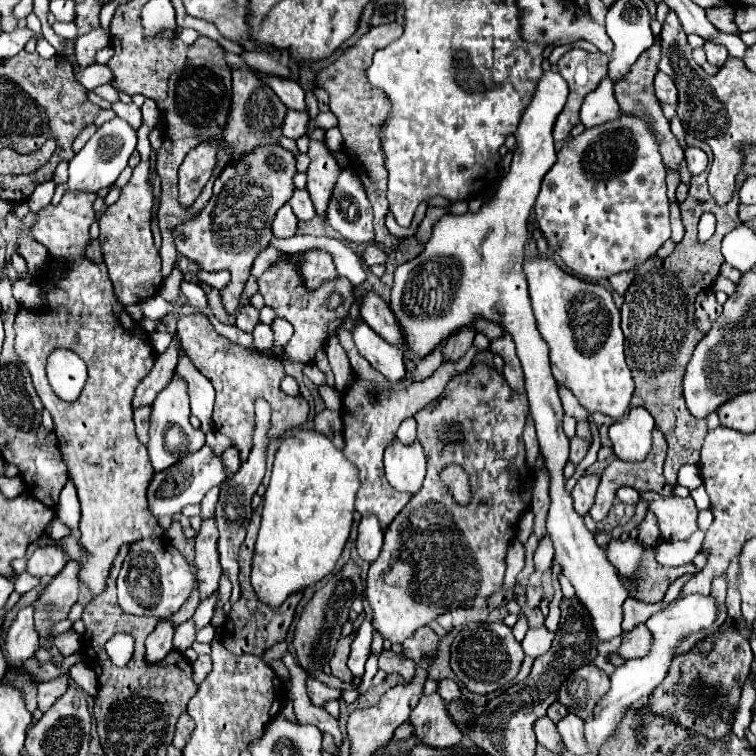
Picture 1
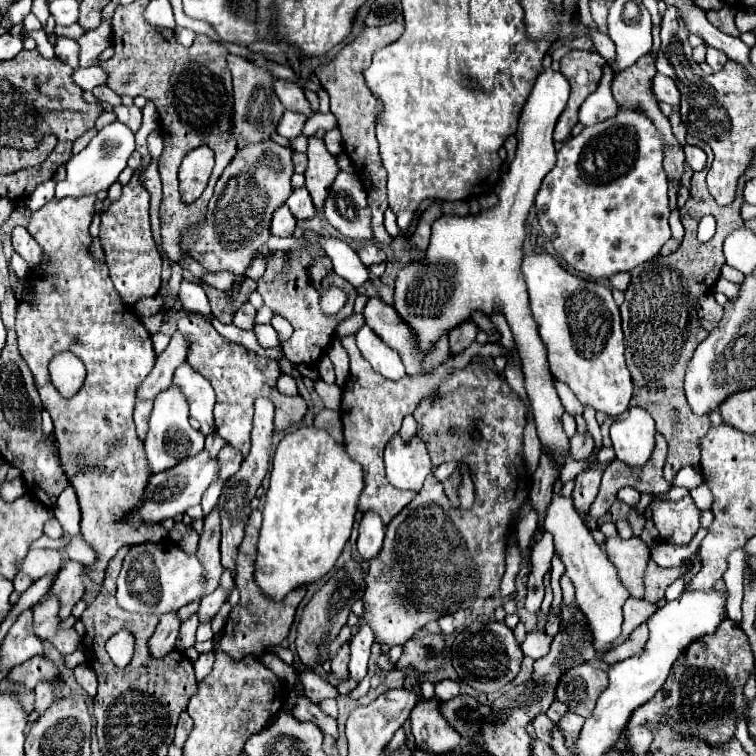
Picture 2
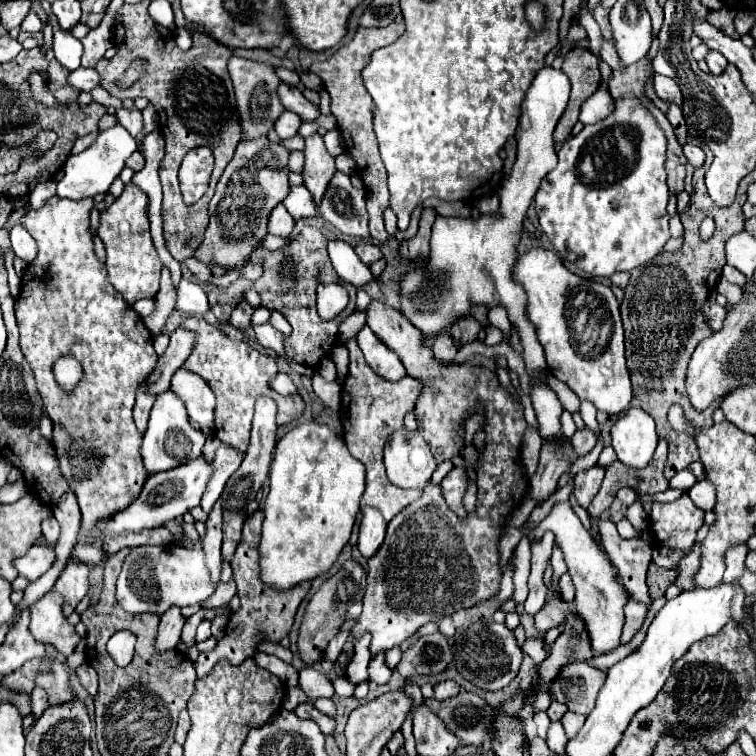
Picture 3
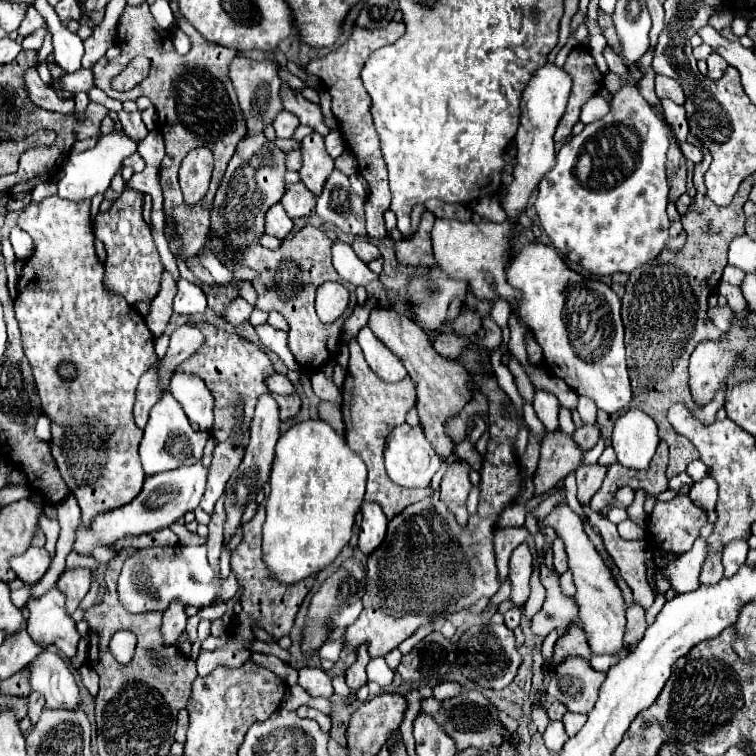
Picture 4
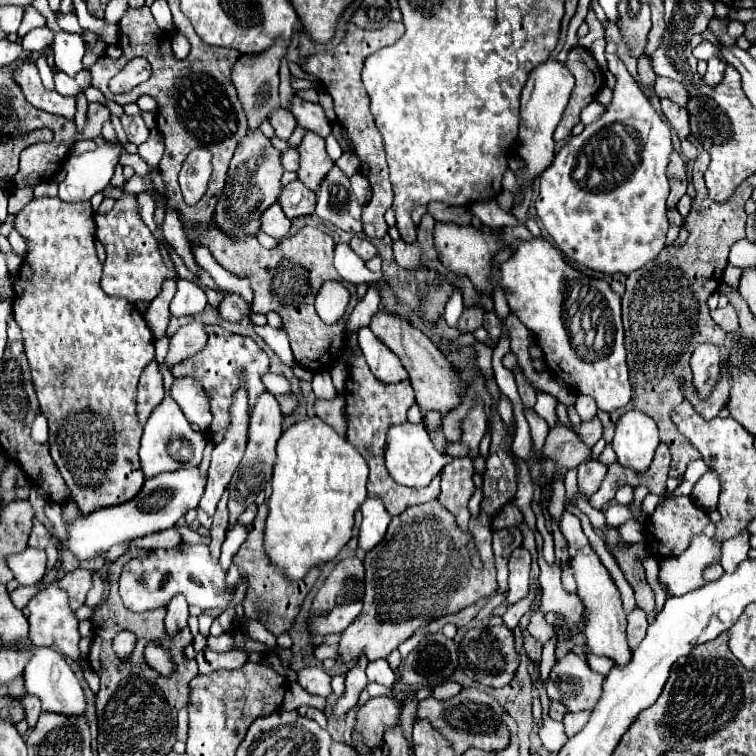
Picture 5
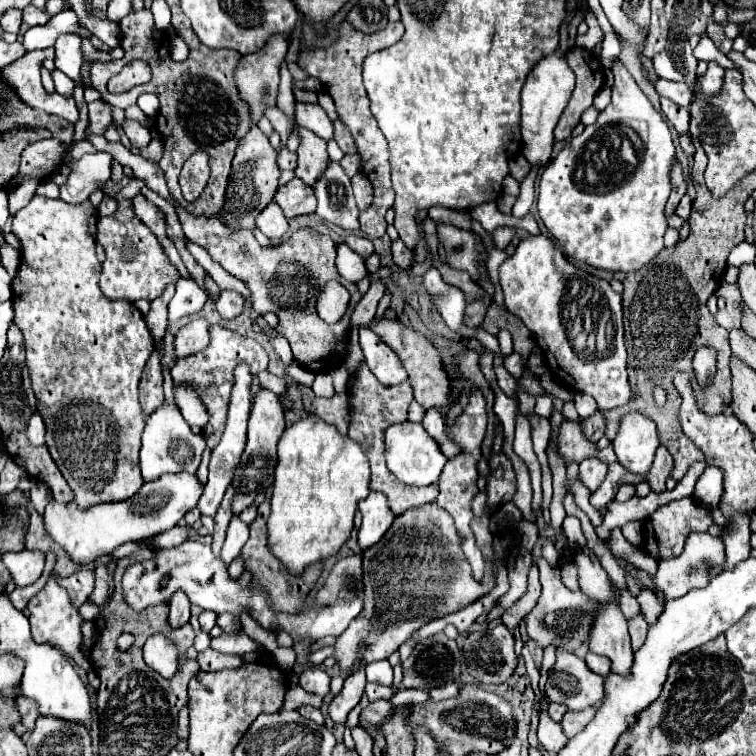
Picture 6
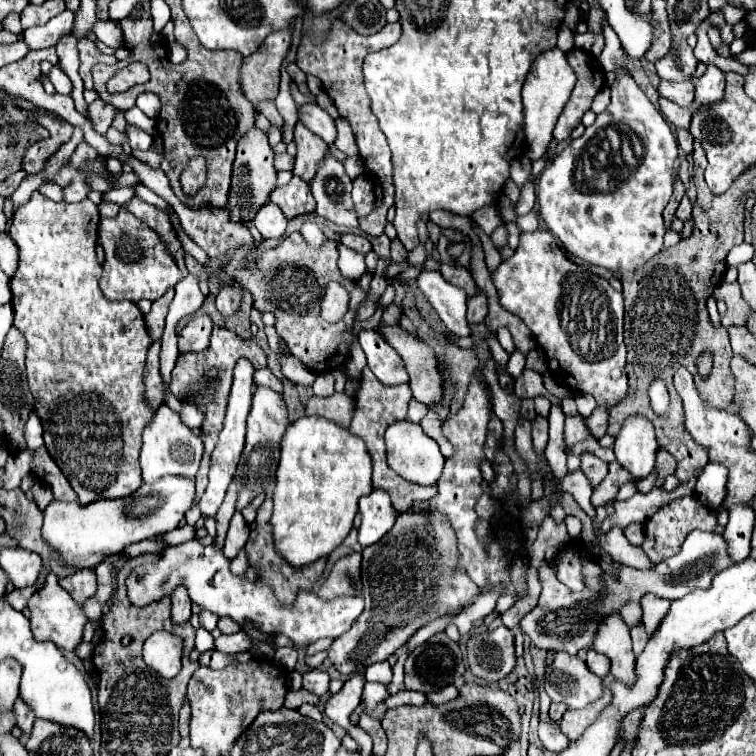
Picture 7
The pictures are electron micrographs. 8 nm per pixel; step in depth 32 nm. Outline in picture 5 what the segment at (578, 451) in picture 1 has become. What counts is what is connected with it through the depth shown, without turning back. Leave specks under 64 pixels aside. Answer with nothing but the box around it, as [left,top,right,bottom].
[576,418,602,448]

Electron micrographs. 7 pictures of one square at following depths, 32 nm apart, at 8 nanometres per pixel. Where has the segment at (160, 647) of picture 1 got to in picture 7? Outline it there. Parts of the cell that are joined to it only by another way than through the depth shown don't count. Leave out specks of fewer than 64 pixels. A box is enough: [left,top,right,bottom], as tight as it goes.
[172,588,192,624]

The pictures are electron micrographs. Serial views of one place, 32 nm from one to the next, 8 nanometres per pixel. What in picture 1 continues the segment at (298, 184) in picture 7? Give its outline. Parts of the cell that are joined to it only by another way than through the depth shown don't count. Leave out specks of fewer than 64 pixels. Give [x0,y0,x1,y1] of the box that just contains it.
[290,190,316,222]

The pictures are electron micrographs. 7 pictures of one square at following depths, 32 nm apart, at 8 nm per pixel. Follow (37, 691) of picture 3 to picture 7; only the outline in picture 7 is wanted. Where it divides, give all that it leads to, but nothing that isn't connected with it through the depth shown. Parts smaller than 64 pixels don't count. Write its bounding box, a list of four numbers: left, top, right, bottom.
[14,698,36,734]

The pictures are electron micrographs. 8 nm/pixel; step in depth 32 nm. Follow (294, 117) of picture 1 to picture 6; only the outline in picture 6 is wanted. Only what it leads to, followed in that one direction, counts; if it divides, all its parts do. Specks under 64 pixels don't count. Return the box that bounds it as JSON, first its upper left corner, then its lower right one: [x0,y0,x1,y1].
[266,108,294,142]

